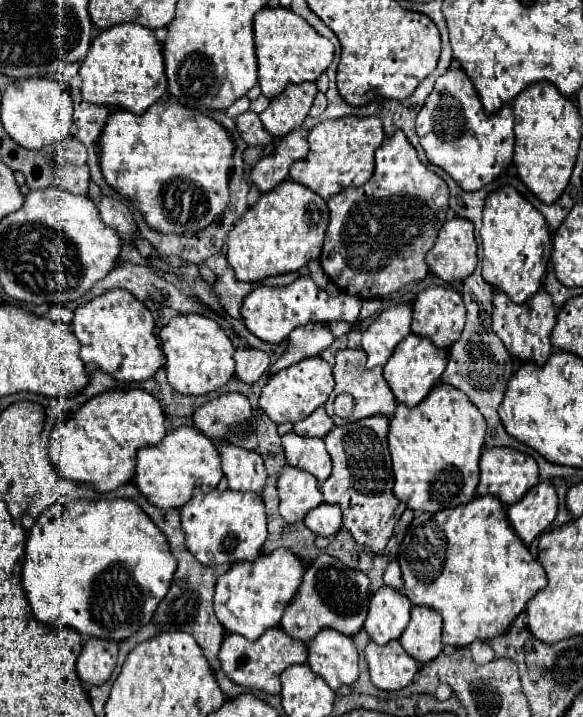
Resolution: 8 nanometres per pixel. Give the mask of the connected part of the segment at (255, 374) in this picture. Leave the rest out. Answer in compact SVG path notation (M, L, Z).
M252 347L236 349L234 361L236 361L236 377L244 383L256 383L270 365L268 353Z

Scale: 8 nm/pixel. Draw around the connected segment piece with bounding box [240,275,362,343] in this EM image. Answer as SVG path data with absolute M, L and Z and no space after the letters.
M308 275L298 277L294 283L286 287L258 287L254 289L242 303L240 315L244 319L244 325L248 331L252 331L256 337L268 343L280 343L288 337L288 333L300 325L306 325L310 321L358 321L362 301L358 297L340 293L336 297L330 297L324 289L320 289Z

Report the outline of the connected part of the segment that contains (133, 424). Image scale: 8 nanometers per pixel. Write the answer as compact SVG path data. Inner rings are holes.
M142 389L104 391L56 427L54 439L62 445L58 471L64 479L92 485L100 493L114 491L134 477L138 449L158 445L166 437L164 423L166 417L154 395Z

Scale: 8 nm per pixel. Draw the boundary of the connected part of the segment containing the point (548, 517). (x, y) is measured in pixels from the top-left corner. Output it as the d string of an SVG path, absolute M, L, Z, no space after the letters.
M540 481L516 505L508 507L508 519L524 545L530 545L540 533L550 527L556 511L556 489L550 481Z

